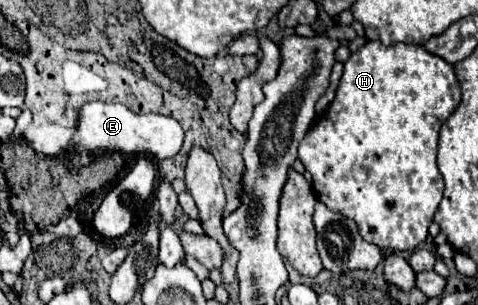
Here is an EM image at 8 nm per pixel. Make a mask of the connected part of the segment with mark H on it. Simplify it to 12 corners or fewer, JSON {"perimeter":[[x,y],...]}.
{"perimeter":[[367,41],[299,143],[321,203],[415,251],[453,65]]}

